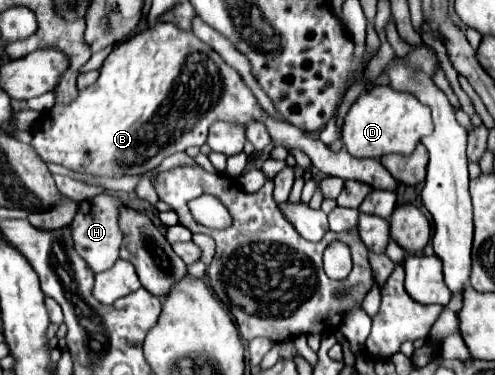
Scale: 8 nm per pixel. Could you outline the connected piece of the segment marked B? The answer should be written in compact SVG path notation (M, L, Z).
M157 22L153 28L147 28L129 40L121 42L101 64L99 78L89 88L81 90L75 102L67 106L53 106L39 128L33 134L31 146L39 152L43 162L55 162L61 166L67 166L75 172L89 172L97 176L133 176L133 174L145 174L161 164L163 158L183 152L191 146L203 146L207 140L207 130L213 122L225 120L229 124L241 124L247 126L249 122L261 122L265 124L271 140L275 144L283 144L287 150L301 150L307 154L313 162L313 166L323 172L325 176L337 176L343 180L357 180L363 184L369 184L371 188L379 190L397 190L397 180L383 168L383 164L375 158L355 158L345 148L339 152L333 152L329 146L325 146L321 140L315 140L311 134L303 132L301 128L283 122L279 118L273 118L267 114L249 86L243 82L243 78L225 64L225 60L207 44L203 44L193 32L181 30L173 22Z

